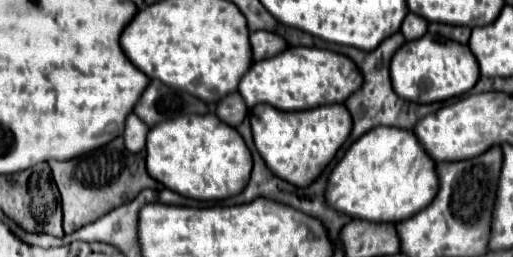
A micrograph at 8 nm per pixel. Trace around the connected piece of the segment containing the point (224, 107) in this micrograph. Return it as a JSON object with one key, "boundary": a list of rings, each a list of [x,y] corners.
{"boundary":[[[233,92],[227,98],[223,98],[215,110],[215,114],[229,126],[239,126],[245,120],[247,112],[249,112],[247,104],[243,104],[243,98],[239,96],[239,92]]]}

